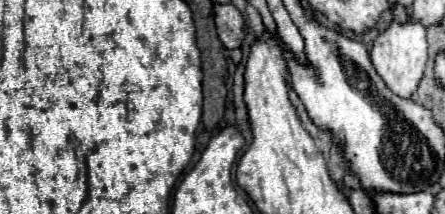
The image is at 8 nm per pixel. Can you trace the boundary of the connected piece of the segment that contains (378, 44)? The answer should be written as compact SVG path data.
M408 19L406 23L392 21L380 35L374 39L370 59L378 71L378 75L386 81L386 85L400 97L410 97L424 73L428 61L428 43L426 43L426 27L420 21Z

